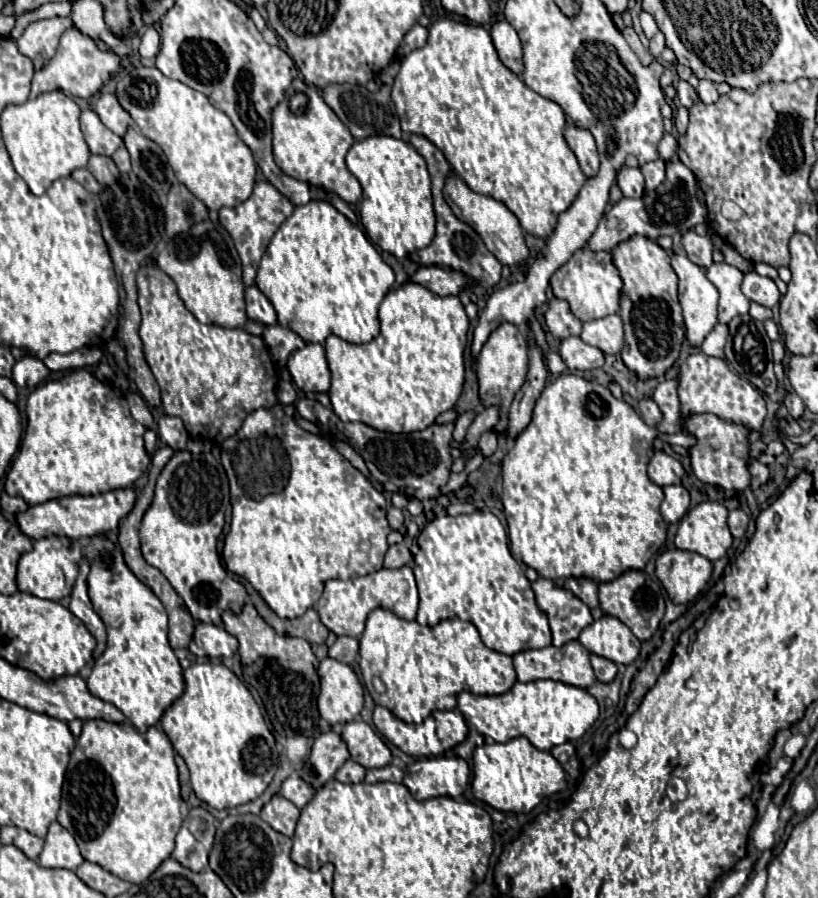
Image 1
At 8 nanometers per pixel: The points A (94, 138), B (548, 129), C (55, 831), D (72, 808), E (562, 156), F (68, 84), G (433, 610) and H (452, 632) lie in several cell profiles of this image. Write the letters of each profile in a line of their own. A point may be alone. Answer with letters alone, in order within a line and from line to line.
A
B E
C
D
F
G
H

